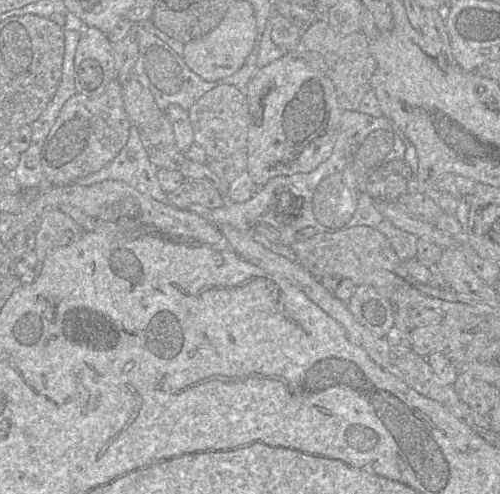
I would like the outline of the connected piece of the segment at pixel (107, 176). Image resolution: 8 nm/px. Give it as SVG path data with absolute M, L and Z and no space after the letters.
M131 127L128 141L119 155L99 171L80 178L74 184L92 185L105 180L123 181L153 199L168 203L167 194L157 178L157 168L149 159L141 141L141 132Z

